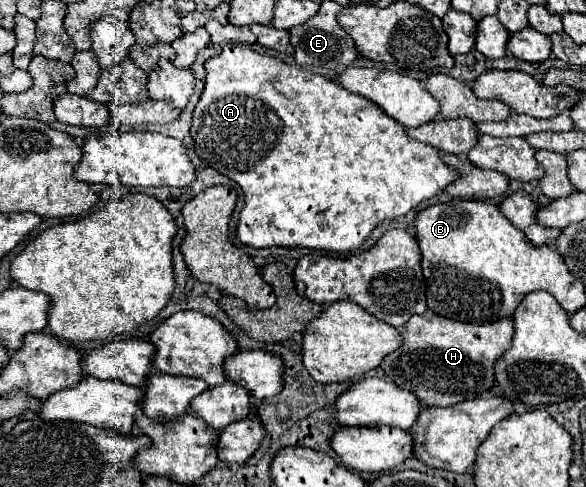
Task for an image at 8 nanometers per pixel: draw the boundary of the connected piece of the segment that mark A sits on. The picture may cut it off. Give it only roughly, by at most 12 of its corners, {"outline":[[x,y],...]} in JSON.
{"outline":[[206,59],[194,151],[254,248],[358,249],[458,177],[340,85]]}

